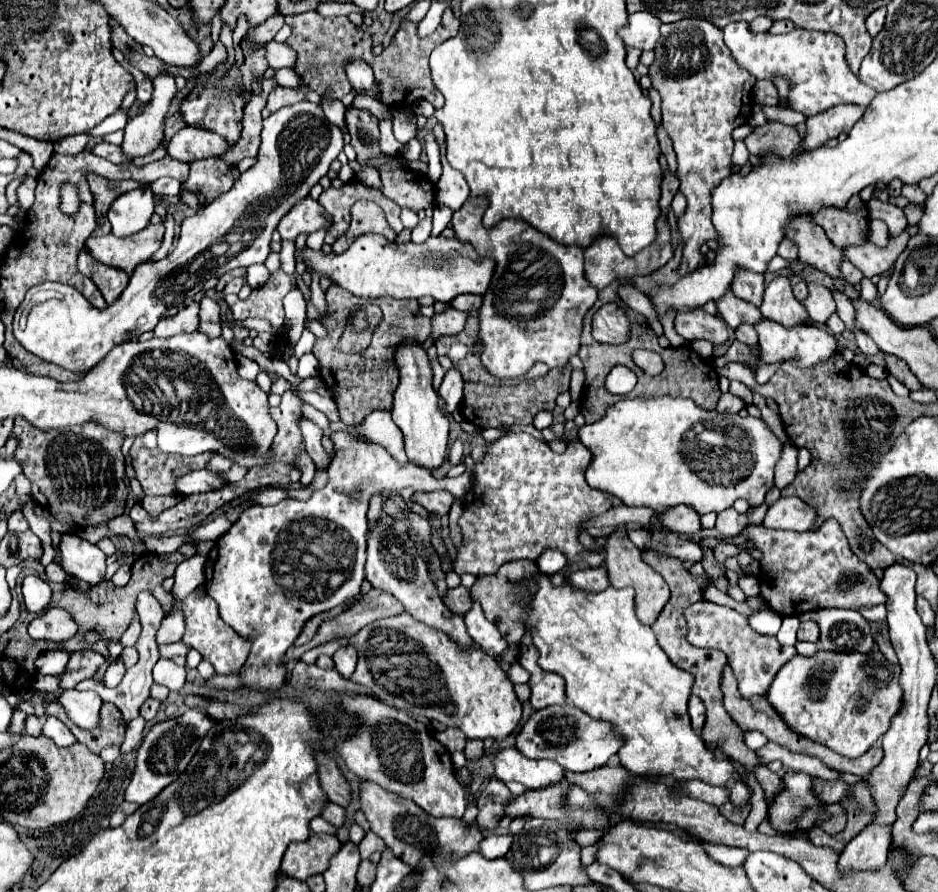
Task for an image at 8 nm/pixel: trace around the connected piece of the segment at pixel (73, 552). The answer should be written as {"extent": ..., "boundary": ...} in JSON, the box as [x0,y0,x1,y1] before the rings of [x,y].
{"extent":[61,535,107,585],"boundary":[[[65,535],[61,541],[61,559],[63,559],[63,569],[73,577],[89,585],[105,581],[107,555],[97,545],[91,545],[81,537]]]}

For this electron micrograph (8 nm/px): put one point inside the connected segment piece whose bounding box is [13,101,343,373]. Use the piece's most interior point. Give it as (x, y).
(55, 322)

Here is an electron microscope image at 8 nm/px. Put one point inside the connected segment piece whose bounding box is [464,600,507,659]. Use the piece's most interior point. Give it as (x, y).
(481, 631)

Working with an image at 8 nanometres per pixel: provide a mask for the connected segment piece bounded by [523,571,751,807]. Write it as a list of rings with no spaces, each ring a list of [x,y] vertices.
[[[541,571],[531,581],[523,583],[525,589],[531,589],[531,585],[537,585],[537,591],[529,595],[531,601],[523,625],[529,629],[531,641],[539,651],[539,667],[565,679],[565,697],[569,703],[595,719],[607,719],[613,723],[615,731],[625,739],[625,745],[619,749],[621,765],[633,775],[663,775],[673,777],[675,781],[701,779],[709,785],[727,787],[731,789],[731,803],[739,807],[745,805],[751,793],[745,781],[735,773],[733,763],[713,759],[713,751],[691,729],[687,699],[691,695],[693,677],[675,667],[671,659],[667,659],[667,653],[659,647],[653,629],[639,623],[635,617],[631,587],[607,587],[605,591],[589,593],[571,587],[567,577],[561,585],[553,585],[551,577]]]

